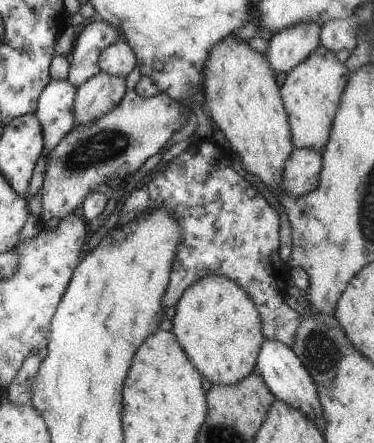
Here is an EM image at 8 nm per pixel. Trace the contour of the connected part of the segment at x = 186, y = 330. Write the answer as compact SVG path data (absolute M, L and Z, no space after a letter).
M204 276L198 282L190 284L180 300L176 302L176 314L172 318L172 330L178 345L200 372L212 385L230 385L240 382L255 370L260 344L264 340L261 334L260 316L248 296L224 276Z

